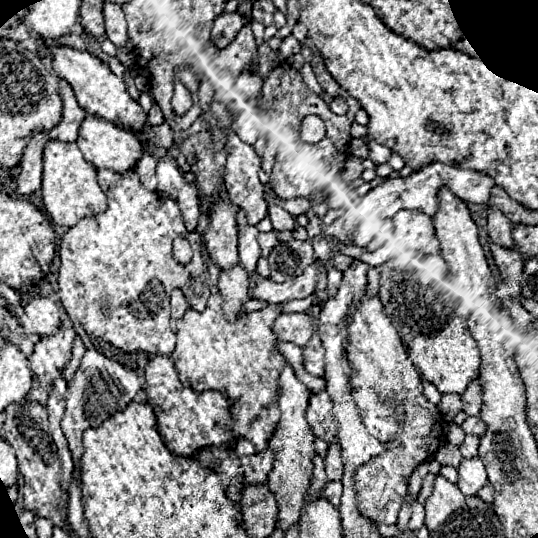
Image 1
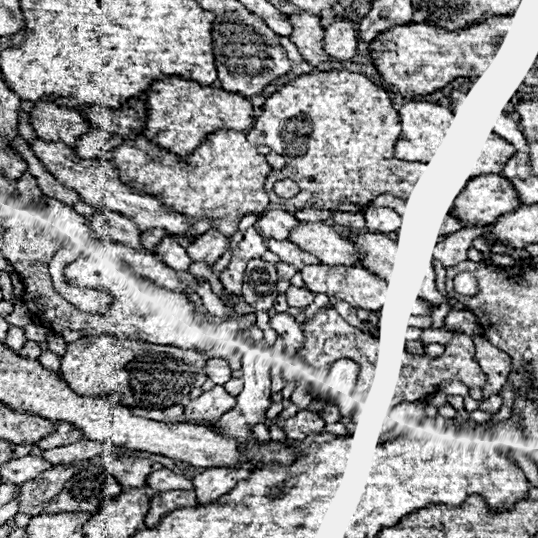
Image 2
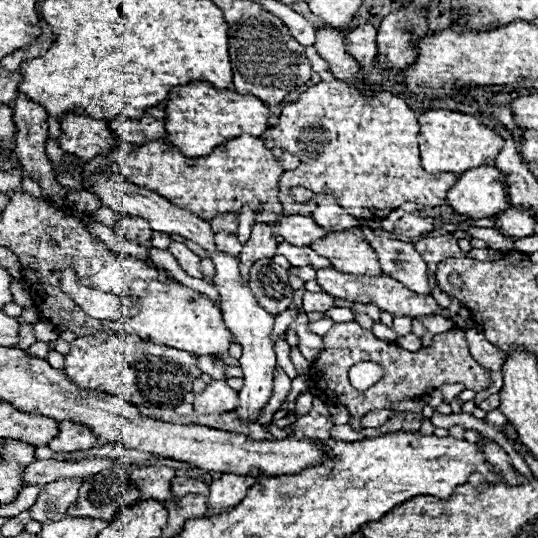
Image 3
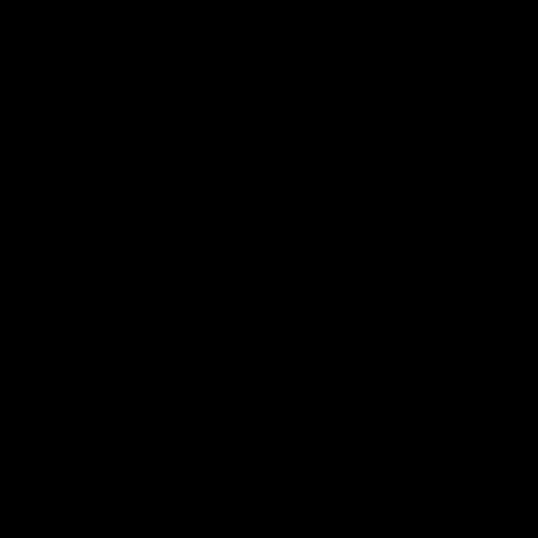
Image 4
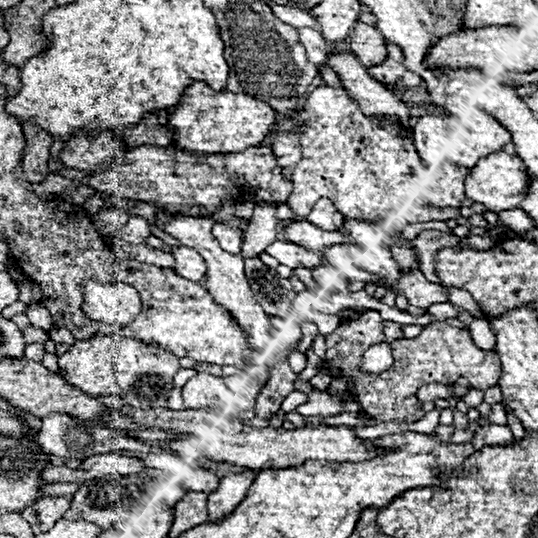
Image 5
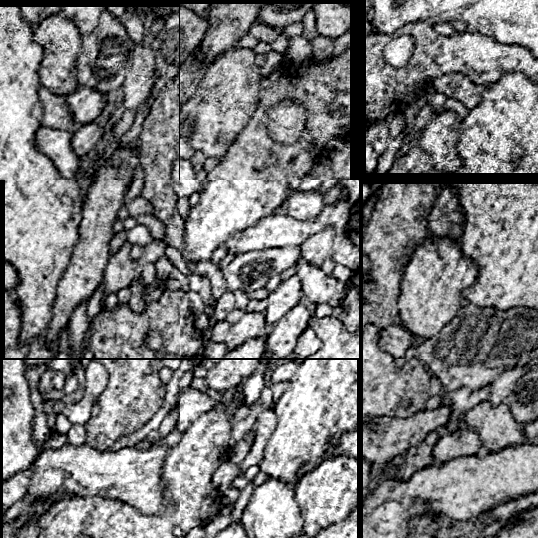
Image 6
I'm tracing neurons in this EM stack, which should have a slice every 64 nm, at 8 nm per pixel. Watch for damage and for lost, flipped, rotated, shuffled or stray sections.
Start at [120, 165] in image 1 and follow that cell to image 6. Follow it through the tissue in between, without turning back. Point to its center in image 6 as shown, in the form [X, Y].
[271, 514]

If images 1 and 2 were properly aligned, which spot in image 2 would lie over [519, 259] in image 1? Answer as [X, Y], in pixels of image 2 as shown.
[123, 481]

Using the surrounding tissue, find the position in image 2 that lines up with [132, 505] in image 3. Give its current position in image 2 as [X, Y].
[117, 499]

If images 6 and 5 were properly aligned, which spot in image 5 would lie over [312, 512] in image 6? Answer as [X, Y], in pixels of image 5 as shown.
[487, 141]

